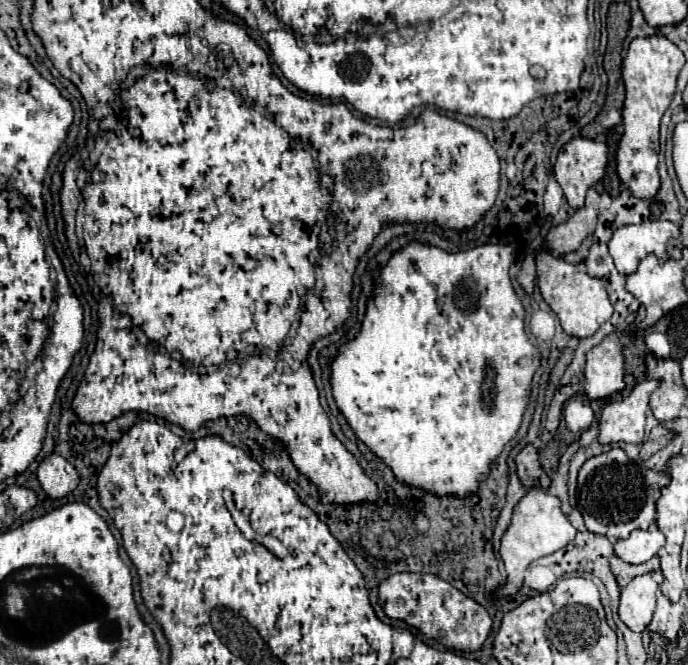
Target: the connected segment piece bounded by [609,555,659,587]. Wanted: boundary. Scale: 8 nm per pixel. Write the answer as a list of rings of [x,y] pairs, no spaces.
[[[613,555],[613,557],[609,559],[609,567],[611,567],[611,573],[615,575],[617,583],[619,583],[621,587],[625,587],[633,577],[659,569],[659,559],[653,557],[653,559],[649,559],[647,563],[641,563],[641,565],[629,565],[629,563],[625,563],[625,561],[621,561],[619,557]]]

